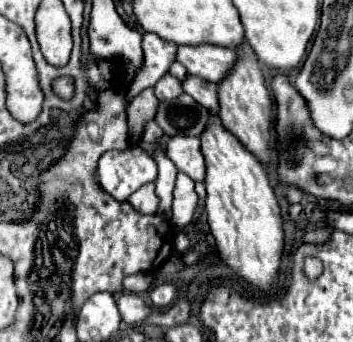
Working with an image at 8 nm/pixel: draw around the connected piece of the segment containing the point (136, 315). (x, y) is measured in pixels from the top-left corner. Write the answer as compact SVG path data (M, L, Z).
M132 292L116 294L116 302L120 308L122 320L130 326L142 324L152 314L152 308L148 304L144 304L144 300L138 294L132 294Z

